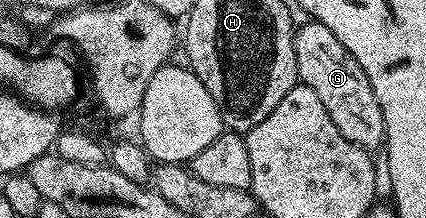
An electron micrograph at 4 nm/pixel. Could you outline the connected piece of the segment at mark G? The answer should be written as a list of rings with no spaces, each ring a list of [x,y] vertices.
[[[311,19],[295,28],[294,50],[301,84],[316,91],[320,103],[324,103],[324,111],[332,115],[336,131],[340,131],[344,139],[356,143],[356,147],[367,151],[381,150],[386,140],[386,128],[380,103],[376,103],[376,95],[372,91],[368,75],[364,75],[364,67],[356,63],[344,43],[340,43],[340,39],[336,39],[336,35],[332,35],[324,23]]]

